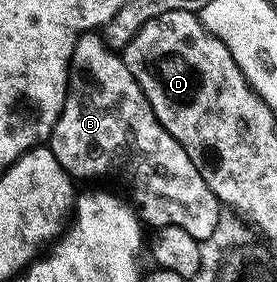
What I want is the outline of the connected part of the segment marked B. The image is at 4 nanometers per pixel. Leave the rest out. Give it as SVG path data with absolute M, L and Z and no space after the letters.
M83 33L78 36L70 58L70 80L66 86L64 109L52 129L48 146L56 161L60 161L62 168L75 180L94 179L97 175L122 171L130 190L129 198L147 228L176 225L176 229L184 229L200 241L212 236L220 208L216 193L208 189L208 181L200 177L200 169L196 169L192 157L184 153L184 145L180 145L180 141L160 125L138 82L132 73L128 73L128 65L124 65L121 54L107 47L101 34Z

